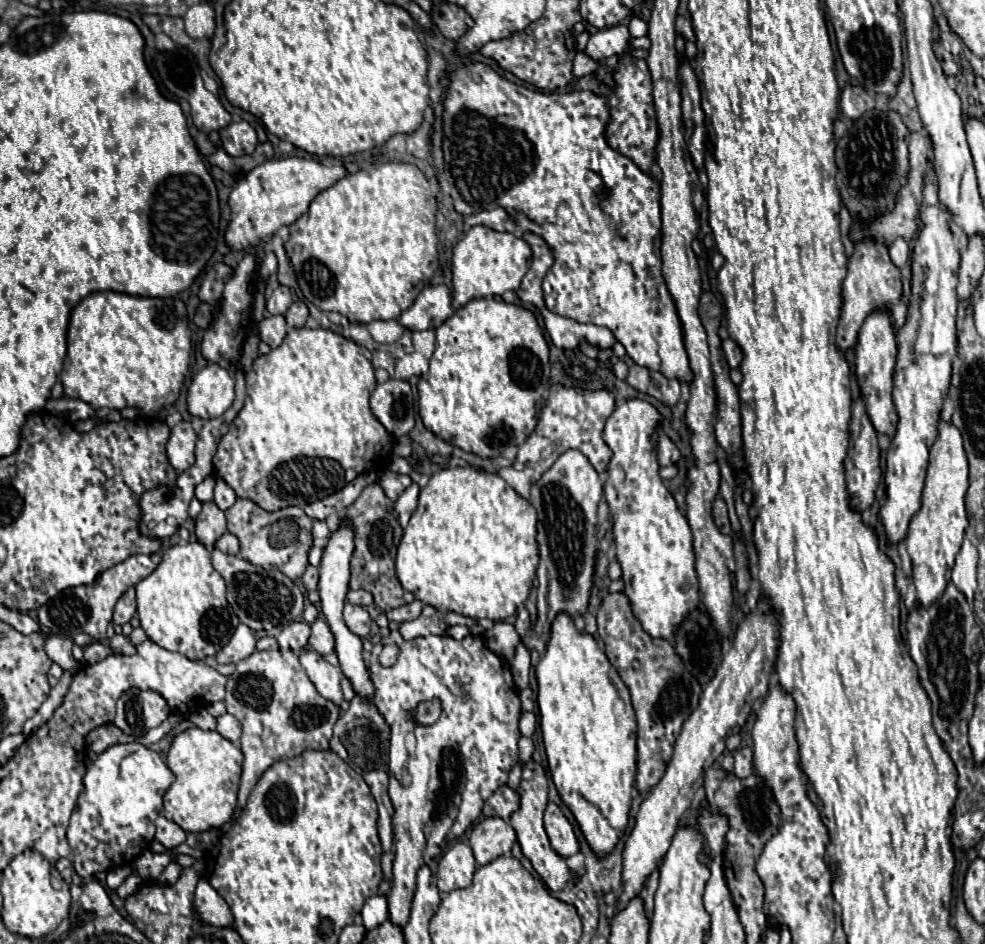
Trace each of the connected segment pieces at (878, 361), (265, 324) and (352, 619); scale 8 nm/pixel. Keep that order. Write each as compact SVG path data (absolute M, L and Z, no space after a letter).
M886 310L874 312L872 316L866 318L858 344L856 344L856 378L860 386L860 396L866 404L866 412L870 416L872 426L876 428L878 434L886 434L888 438L894 436L896 424L898 424L898 414L892 404L892 388L894 388L894 364L896 364L896 336L892 328L890 314Z
M284 316L264 318L258 324L258 336L266 344L270 344L270 348L278 348L282 344L284 336L286 336L286 320L284 320Z
M350 602L344 604L344 622L350 628L350 632L354 632L360 638L366 638L370 632L370 626L372 626L370 614L362 606L356 606Z

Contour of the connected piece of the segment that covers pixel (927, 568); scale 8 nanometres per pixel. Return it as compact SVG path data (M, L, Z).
M938 420L938 436L930 446L930 464L926 474L926 484L922 492L922 508L910 522L906 548L914 566L914 586L916 600L922 606L930 606L942 596L946 584L950 582L950 572L954 558L960 552L964 530L968 528L968 516L964 508L964 496L968 490L968 460L962 446L962 436L952 422Z

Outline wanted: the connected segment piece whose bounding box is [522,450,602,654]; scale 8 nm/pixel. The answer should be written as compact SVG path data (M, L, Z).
M566 450L532 486L530 502L538 512L538 620L530 636L522 638L528 648L546 652L554 618L564 612L582 616L588 610L592 578L596 568L596 520L598 502L602 500L602 482L594 466L578 450Z

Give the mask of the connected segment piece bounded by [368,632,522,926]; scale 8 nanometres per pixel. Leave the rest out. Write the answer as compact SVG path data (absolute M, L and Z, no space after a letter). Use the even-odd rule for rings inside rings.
M390 632L380 644L374 646L370 658L370 678L374 684L374 704L380 714L392 728L390 738L390 772L396 776L400 786L406 792L412 814L408 814L408 822L396 822L394 818L394 880L392 890L388 894L390 922L404 926L410 916L410 904L414 898L414 872L428 864L432 858L444 852L450 840L464 834L468 826L472 826L482 816L484 802L492 796L492 792L508 782L510 768L518 762L518 718L520 718L520 696L518 688L512 680L508 662L500 656L494 656L482 640L482 636L466 636L462 640L454 640L452 636L420 636L414 640L404 640L400 632ZM394 644L398 646L398 658L392 666L380 666L378 656L382 646ZM440 698L442 716L432 726L420 726L408 720L408 710L418 702ZM414 734L414 748L406 748L406 736Z

